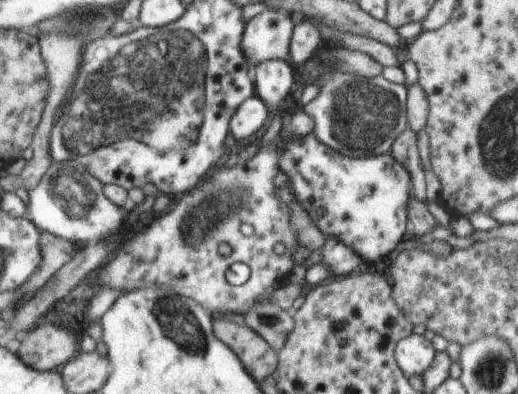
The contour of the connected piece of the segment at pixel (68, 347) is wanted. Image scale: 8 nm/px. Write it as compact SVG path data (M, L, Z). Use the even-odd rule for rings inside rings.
M47 320L39 323L21 342L20 358L36 370L61 370L80 353L78 334L68 326L58 326Z

